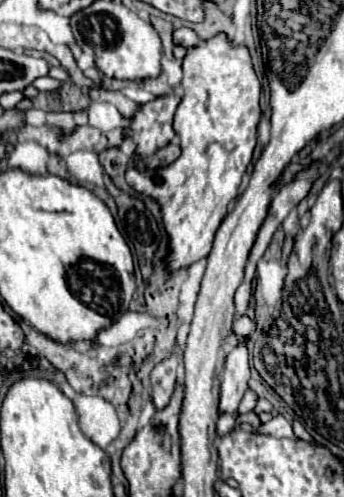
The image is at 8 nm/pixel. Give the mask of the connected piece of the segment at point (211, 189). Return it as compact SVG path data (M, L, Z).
M218 33L196 47L186 51L182 63L182 87L184 97L174 115L174 131L180 137L182 155L168 167L156 171L138 171L136 167L126 169L126 183L138 193L154 197L162 207L164 229L170 235L170 269L180 269L196 263L200 257L208 255L212 249L212 239L222 219L228 213L230 203L240 195L242 175L252 159L256 147L256 127L260 121L260 81L254 73L252 59L246 45L234 45L228 41L226 33Z

